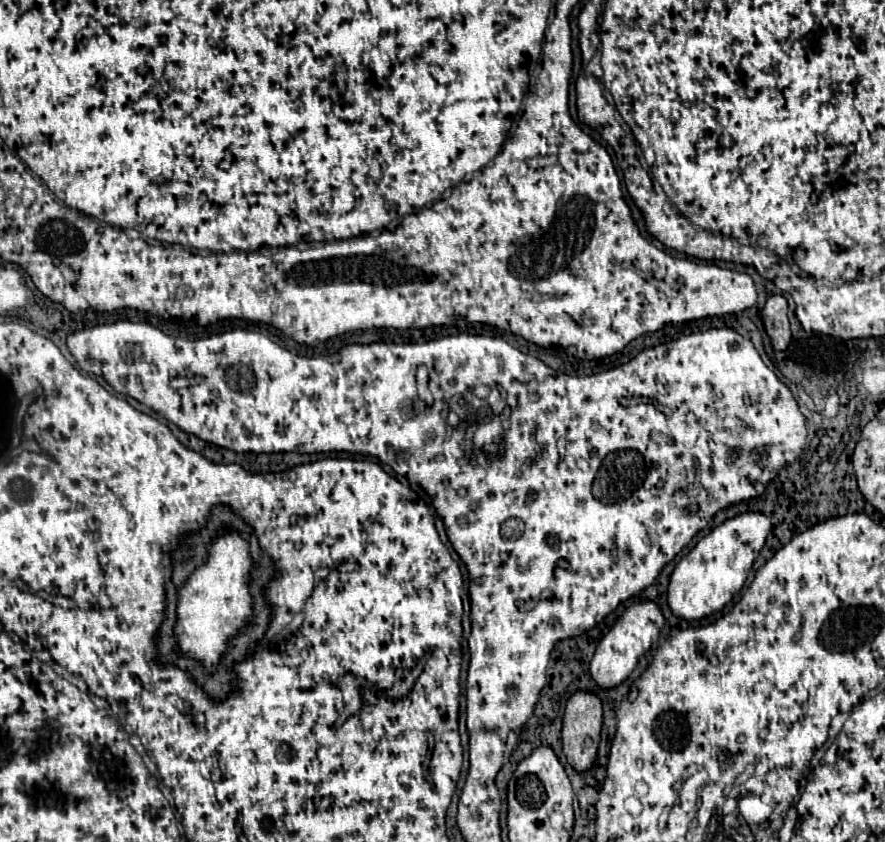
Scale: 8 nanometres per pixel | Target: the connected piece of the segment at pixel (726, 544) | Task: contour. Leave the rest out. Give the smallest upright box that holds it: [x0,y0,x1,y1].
[667,512,771,620]

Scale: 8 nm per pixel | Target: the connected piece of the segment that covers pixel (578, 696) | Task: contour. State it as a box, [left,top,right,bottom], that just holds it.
[563,690,603,772]

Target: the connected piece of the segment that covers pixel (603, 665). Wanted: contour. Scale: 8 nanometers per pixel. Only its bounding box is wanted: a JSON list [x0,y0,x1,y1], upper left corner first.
[589,600,663,688]

